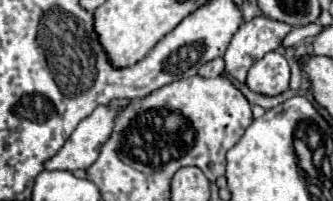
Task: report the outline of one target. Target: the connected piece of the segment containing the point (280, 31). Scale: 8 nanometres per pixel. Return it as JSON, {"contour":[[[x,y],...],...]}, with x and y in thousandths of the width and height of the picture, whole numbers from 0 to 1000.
{"contour":[[[775,80],[733,109],[673,269],[679,358],[715,408],[739,408],[745,338],[799,259],[829,249],[871,149],[871,119],[817,100],[805,80]]]}

